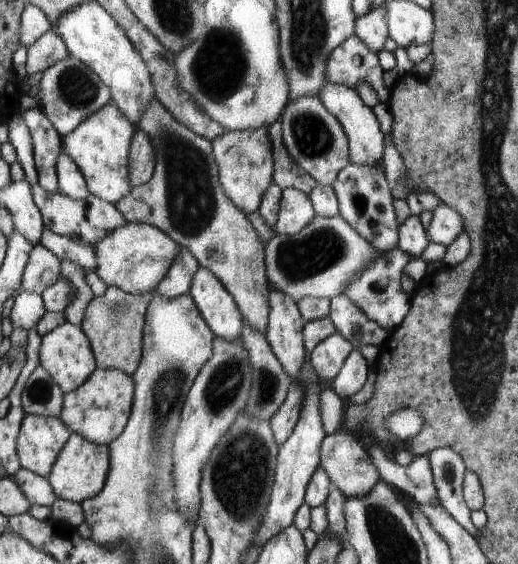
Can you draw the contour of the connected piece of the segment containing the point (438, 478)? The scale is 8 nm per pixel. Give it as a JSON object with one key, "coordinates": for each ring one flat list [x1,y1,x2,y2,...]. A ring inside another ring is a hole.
{"coordinates":[[437,447,428,457,438,502,469,534,481,539,481,532,472,523,471,511,465,504,462,493,462,482,467,469,463,459,449,447]]}

